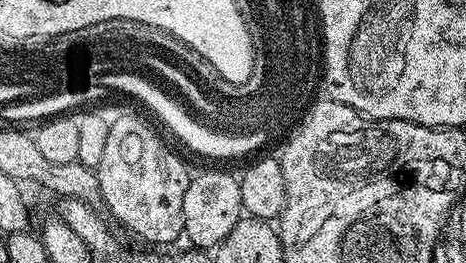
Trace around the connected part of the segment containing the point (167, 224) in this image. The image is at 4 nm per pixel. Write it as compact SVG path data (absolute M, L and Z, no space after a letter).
M119 115L116 123L112 123L112 131L108 135L108 143L102 145L104 155L96 170L96 188L100 201L110 208L109 216L119 221L130 233L135 233L142 241L147 241L150 247L170 247L177 237L183 236L184 227L184 195L192 180L192 173L186 170L186 165L154 134L150 125L145 125L138 117Z

